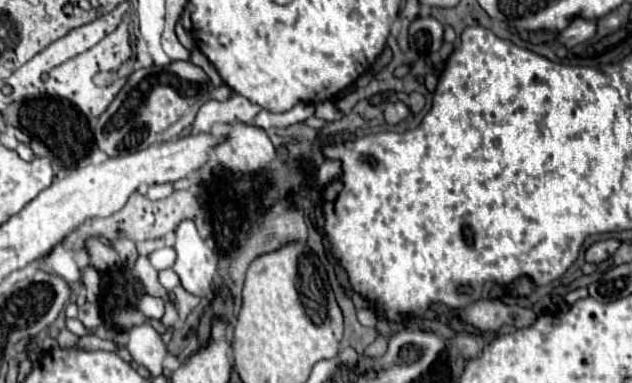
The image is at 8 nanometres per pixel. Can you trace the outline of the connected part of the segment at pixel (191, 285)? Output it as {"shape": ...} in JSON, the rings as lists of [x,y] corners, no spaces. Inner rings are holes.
{"shape":[[[185,219],[175,229],[173,249],[177,253],[173,271],[179,275],[181,285],[193,295],[203,295],[203,291],[211,285],[211,279],[215,275],[217,259],[211,255],[209,247],[197,233],[193,221]]]}

